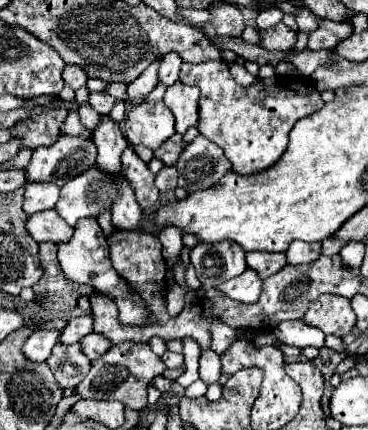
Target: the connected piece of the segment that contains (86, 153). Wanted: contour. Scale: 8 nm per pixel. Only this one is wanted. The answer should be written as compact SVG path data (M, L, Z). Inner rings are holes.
M61 135L51 147L39 147L33 153L25 169L27 181L49 181L63 187L63 183L93 167L95 159L97 147L91 139Z

